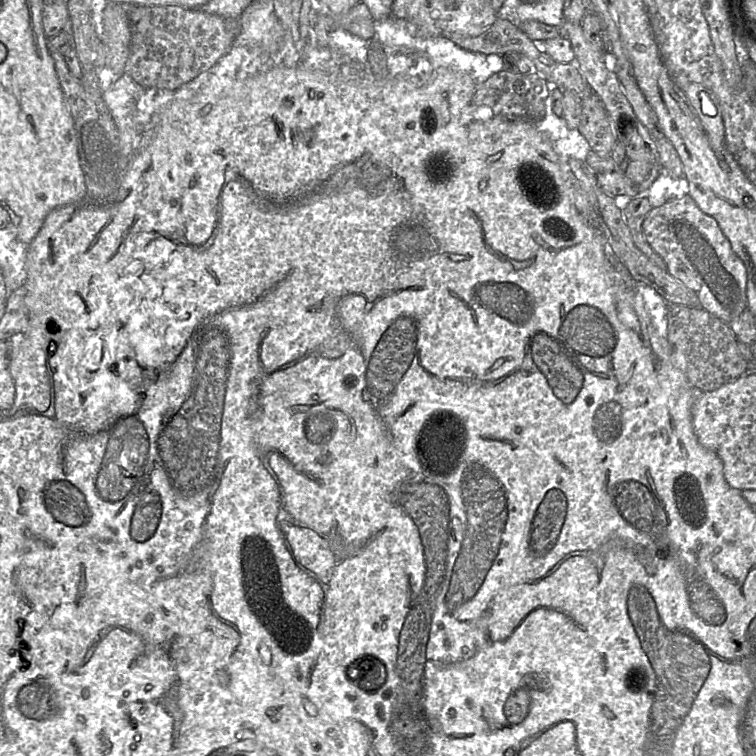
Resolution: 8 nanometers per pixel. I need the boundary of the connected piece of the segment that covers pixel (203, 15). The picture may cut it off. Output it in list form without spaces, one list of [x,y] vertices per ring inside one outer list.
[[[151,5],[135,8],[131,14],[130,55],[126,73],[145,88],[176,90],[212,67],[233,46],[239,32],[239,19],[228,19],[204,12],[200,8]]]

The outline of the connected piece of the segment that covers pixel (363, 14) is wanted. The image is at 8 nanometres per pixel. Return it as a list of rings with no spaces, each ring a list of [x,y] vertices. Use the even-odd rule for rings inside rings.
[[[358,3],[341,15],[318,15],[317,25],[322,25],[327,32],[340,28],[363,39],[371,39],[375,35],[374,22],[368,7]]]

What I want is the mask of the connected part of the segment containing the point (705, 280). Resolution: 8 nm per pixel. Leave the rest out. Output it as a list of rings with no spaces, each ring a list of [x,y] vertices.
[[[689,195],[652,208],[642,232],[666,263],[667,272],[697,294],[700,308],[727,324],[747,308],[747,271],[743,262],[733,252],[717,221],[705,214]]]

